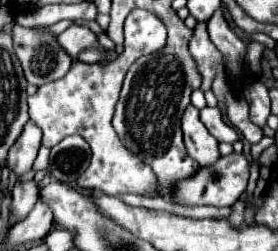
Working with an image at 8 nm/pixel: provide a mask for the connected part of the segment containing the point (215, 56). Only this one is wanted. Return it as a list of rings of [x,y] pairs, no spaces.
[[[198,23],[194,27],[192,39],[190,39],[190,55],[202,75],[200,91],[208,91],[212,87],[218,67],[224,67],[226,61],[224,61],[224,55],[210,43],[206,23]]]

